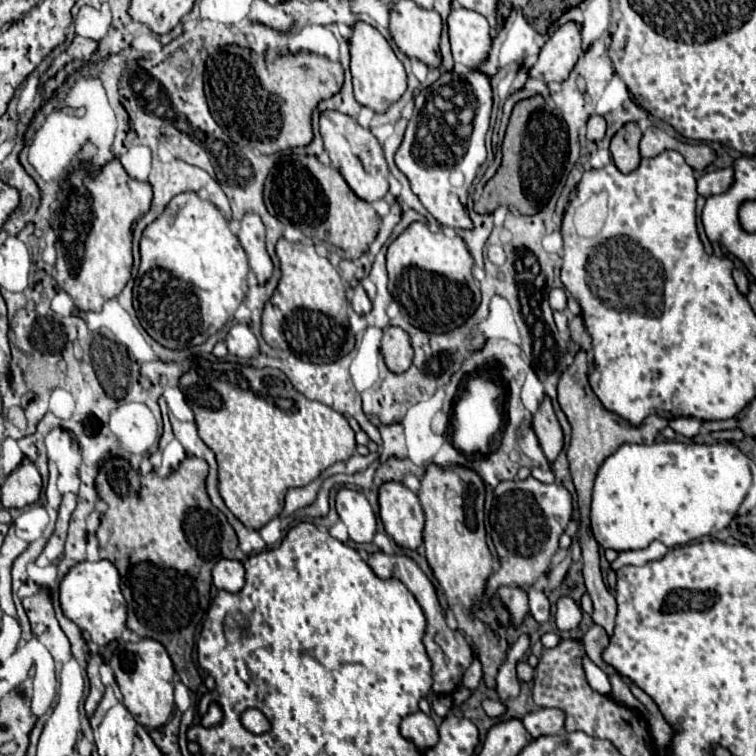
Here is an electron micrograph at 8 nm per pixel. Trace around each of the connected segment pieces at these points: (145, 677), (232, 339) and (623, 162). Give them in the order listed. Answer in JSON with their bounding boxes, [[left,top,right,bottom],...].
[[110,639,174,727],[226,323,258,361],[610,123,642,173]]

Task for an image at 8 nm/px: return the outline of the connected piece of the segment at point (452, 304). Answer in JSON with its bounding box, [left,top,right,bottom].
[386,223,480,333]

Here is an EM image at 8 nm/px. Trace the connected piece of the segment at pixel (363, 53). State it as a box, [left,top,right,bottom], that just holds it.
[350,23,406,113]

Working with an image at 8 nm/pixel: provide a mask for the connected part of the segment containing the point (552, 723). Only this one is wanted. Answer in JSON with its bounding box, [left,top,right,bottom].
[522,709,564,739]

